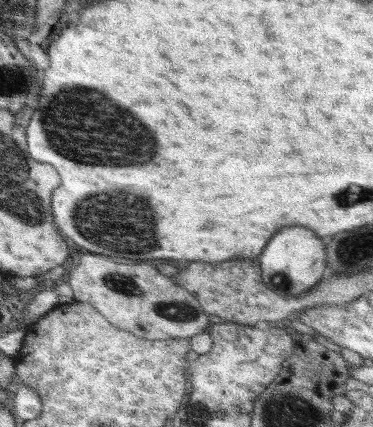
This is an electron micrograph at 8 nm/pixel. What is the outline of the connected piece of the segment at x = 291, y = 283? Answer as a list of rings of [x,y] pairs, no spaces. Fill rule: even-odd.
[[[281,228],[261,252],[258,268],[265,286],[274,294],[288,299],[302,295],[322,280],[325,270],[325,244],[309,228]]]

